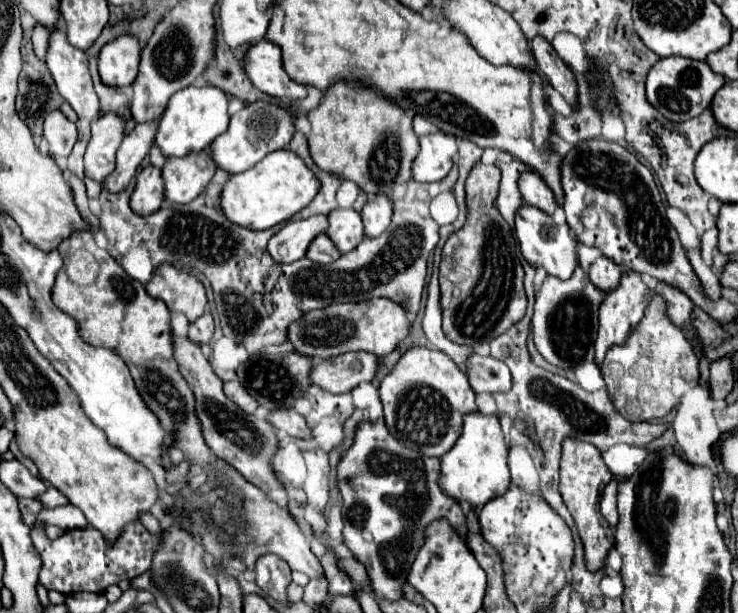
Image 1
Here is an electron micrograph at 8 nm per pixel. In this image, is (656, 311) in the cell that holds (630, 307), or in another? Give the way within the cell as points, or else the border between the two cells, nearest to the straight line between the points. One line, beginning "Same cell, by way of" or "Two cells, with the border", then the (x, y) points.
Two cells, with the border (600, 369), (607, 352), (613, 346), (623, 345), (629, 339), (631, 332), (641, 323), (644, 311), (650, 300), (650, 291)

